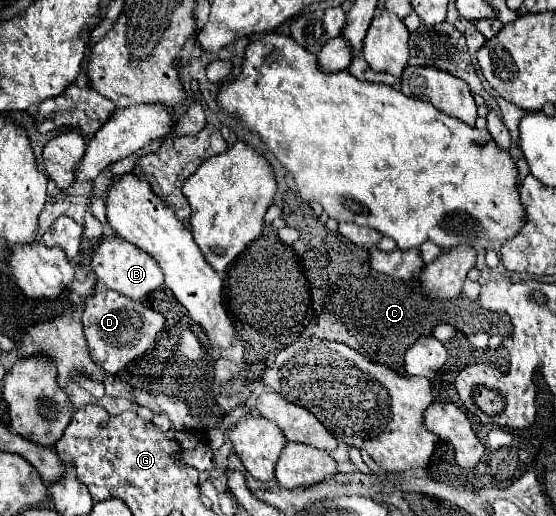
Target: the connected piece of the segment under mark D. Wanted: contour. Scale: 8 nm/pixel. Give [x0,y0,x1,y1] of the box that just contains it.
[82,291,166,373]

